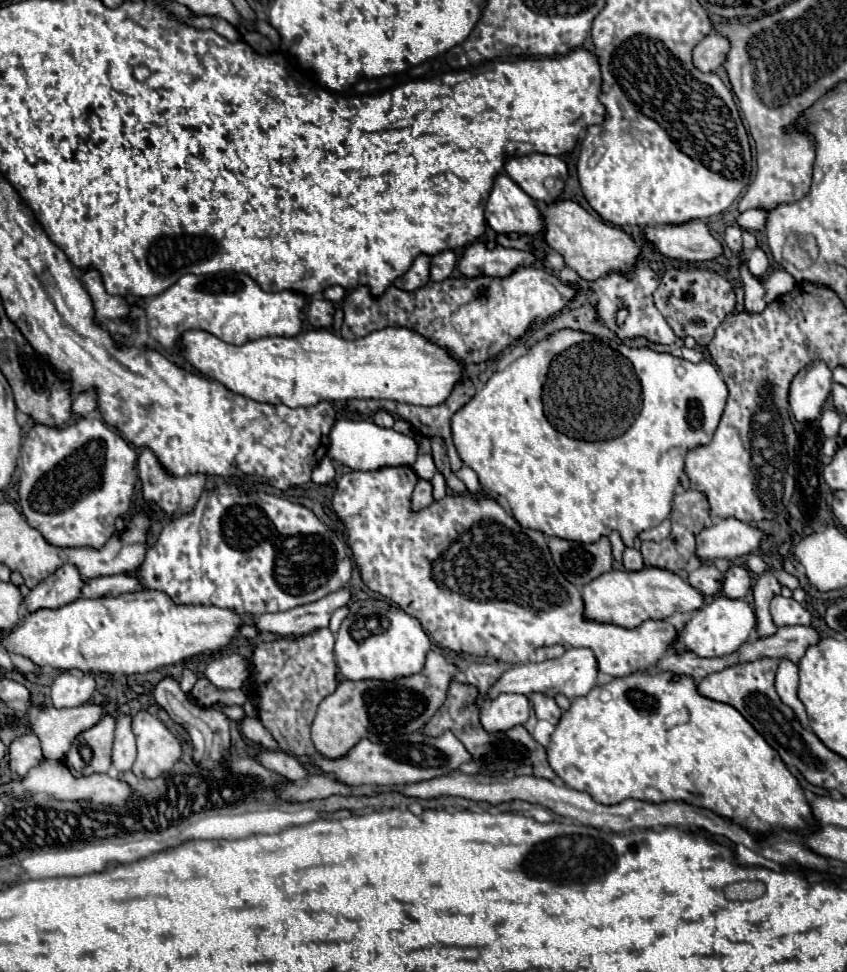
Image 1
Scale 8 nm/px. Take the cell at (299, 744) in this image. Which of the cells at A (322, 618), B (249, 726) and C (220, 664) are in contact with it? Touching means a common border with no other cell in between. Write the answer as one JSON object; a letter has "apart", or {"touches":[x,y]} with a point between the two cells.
{"A":{"touches":[305,634]},"B":{"touches":[269,731]},"C":{"touches":[247,668]}}

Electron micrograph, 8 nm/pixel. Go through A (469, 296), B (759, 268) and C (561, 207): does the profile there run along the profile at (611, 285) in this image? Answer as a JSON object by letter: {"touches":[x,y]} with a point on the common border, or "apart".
{"A":{"touches":[567,282]},"B":"apart","C":{"touches":[601,276]}}

